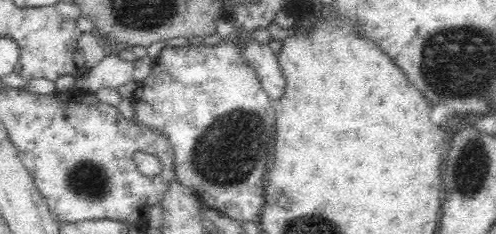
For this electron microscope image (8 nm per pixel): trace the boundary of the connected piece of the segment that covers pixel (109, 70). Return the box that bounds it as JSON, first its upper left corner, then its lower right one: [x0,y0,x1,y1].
[75,55,133,92]

